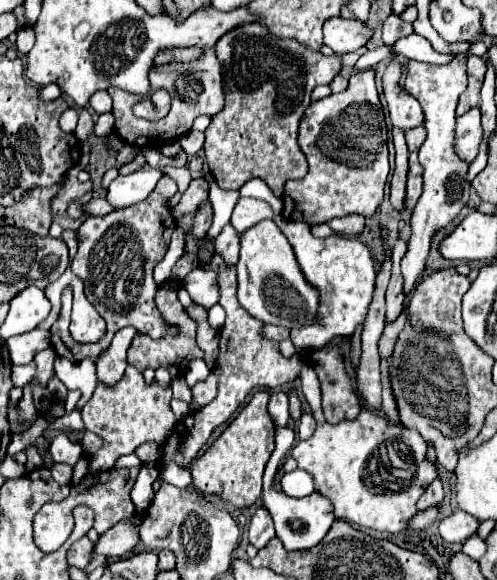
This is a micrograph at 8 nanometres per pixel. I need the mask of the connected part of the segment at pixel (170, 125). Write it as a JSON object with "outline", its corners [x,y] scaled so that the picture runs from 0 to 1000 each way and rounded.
{"outline":[[[421,83],[404,93],[404,100],[396,103],[384,103],[384,107],[364,107],[364,110],[324,110],[324,114],[312,114],[308,124],[300,124],[300,141],[304,141],[304,152],[332,152],[348,176],[344,176],[344,190],[340,197],[320,207],[320,210],[296,210],[296,207],[284,207],[268,197],[264,183],[276,176],[276,162],[260,162],[243,152],[215,152],[219,166],[227,169],[227,200],[231,200],[231,231],[252,241],[256,248],[268,248],[276,255],[292,255],[292,252],[308,252],[308,255],[320,255],[328,252],[336,241],[348,241],[348,238],[364,238],[372,234],[384,217],[388,217],[388,207],[396,200],[433,200],[437,193],[445,193],[449,186],[449,141],[445,141],[445,110],[433,97],[433,86]]]}

